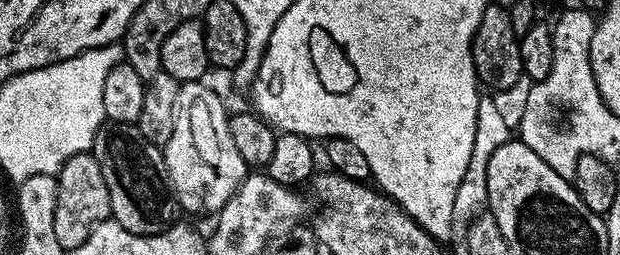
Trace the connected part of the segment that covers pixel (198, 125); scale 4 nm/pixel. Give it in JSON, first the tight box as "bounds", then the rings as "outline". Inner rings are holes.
{"bounds":[164,81,248,215],"outline":[[[205,81],[184,82],[176,100],[172,136],[164,147],[166,180],[174,192],[175,203],[190,214],[217,215],[238,192],[248,167],[236,150],[229,132],[228,111],[222,98]]]}

